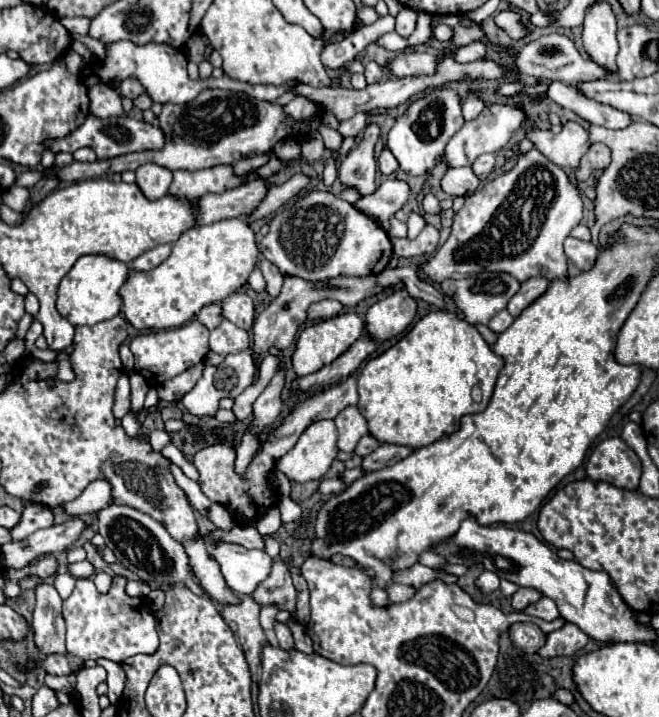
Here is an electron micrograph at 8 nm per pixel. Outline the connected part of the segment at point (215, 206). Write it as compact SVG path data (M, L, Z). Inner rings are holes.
M257 179L255 183L247 183L235 189L227 189L223 193L209 193L199 199L197 207L197 225L211 225L215 221L239 217L245 219L255 207L263 201L267 189L265 181Z

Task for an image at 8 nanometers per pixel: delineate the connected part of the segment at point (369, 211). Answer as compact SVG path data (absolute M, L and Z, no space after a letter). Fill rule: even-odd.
M387 179L377 187L375 193L361 197L357 203L353 203L353 207L375 219L389 233L393 215L403 207L407 199L409 199L407 183L399 179Z

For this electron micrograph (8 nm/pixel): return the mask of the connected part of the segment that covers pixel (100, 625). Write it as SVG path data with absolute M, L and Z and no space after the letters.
M115 577L107 595L101 595L91 579L77 579L71 597L63 601L63 617L67 623L67 651L84 661L107 657L123 663L123 659L137 653L151 653L159 645L149 601L125 595L125 577Z

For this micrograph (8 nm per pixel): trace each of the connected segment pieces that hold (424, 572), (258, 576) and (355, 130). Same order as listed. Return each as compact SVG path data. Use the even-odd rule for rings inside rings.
M415 563L415 567L411 567L407 571L397 571L393 581L409 585L413 589L421 589L427 581L435 581L435 579L441 579L445 583L457 583L459 577L451 575L451 573L445 573L441 569L431 569L431 567L425 567L421 563Z
M219 543L211 549L211 557L219 563L225 583L237 591L251 595L253 589L269 575L273 559L265 551L245 549L235 543Z
M385 107L371 109L371 111L365 111L365 113L357 113L357 115L355 115L353 119L349 119L347 123L341 123L341 125L339 125L339 131L343 131L343 137L357 137L357 135L365 129L367 121L369 121L373 115L383 115L383 113L387 113Z

